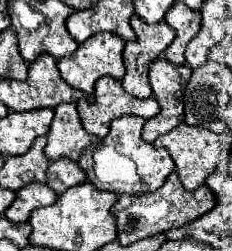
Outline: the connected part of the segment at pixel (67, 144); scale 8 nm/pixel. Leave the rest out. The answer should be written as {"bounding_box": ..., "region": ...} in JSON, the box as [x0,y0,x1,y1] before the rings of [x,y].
{"bounding_box":[45,104,99,160],"region":[[[75,104],[55,106],[55,118],[51,122],[49,142],[45,146],[47,158],[55,160],[61,156],[67,156],[67,158],[79,160],[81,152],[91,144],[99,144],[99,138],[83,130]]]}

